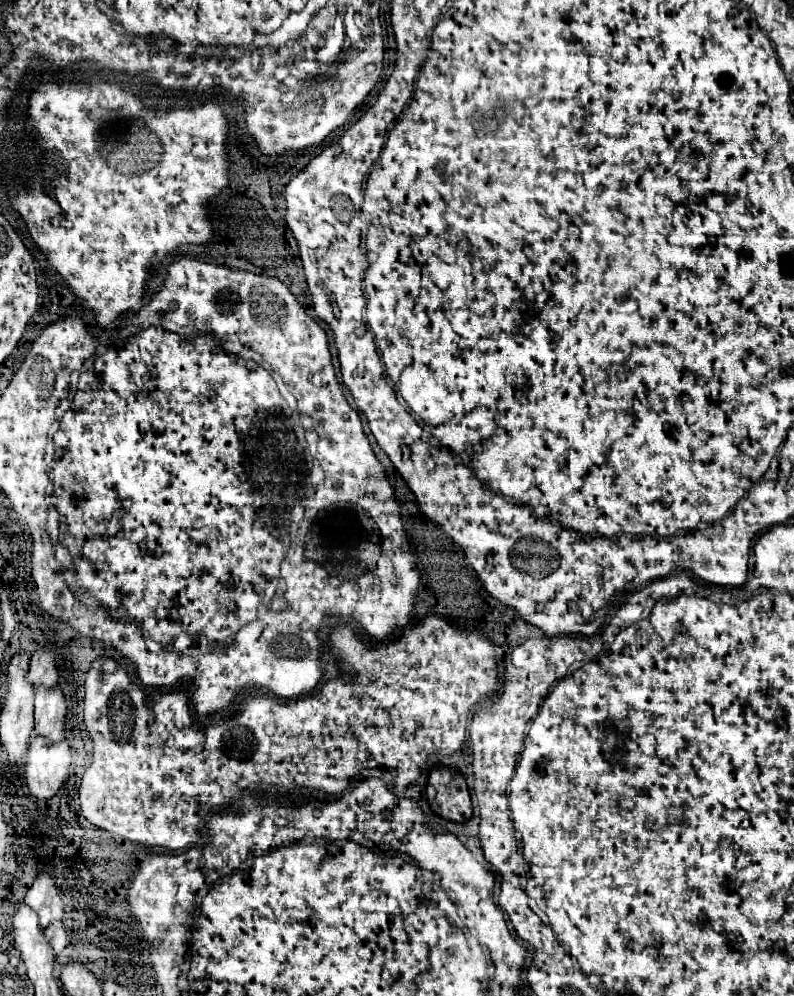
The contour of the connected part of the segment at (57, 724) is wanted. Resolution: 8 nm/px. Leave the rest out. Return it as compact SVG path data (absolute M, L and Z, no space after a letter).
M36 686L36 726L34 732L48 738L60 740L64 738L66 724L66 696L60 688Z

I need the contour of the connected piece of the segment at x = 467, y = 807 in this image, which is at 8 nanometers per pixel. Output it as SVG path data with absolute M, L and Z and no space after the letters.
M446 768L432 770L426 796L432 812L450 822L466 822L472 816L472 800L464 778Z

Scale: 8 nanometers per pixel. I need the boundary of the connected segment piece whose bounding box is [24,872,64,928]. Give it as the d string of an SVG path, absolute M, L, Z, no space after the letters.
M46 872L38 874L34 884L30 886L26 898L28 906L38 914L40 924L46 928L50 922L62 918L62 898L60 898L60 888L56 886L54 878Z

